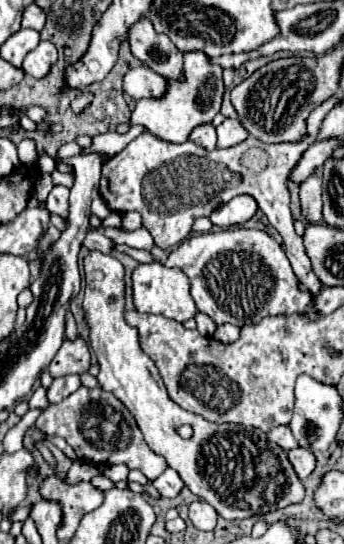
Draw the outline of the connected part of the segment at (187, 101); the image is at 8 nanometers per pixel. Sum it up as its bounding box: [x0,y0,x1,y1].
[129,50,225,144]

